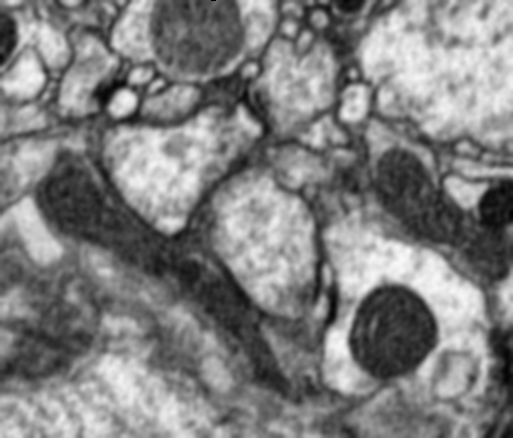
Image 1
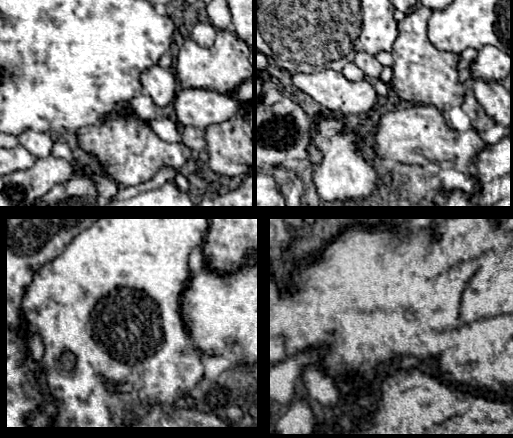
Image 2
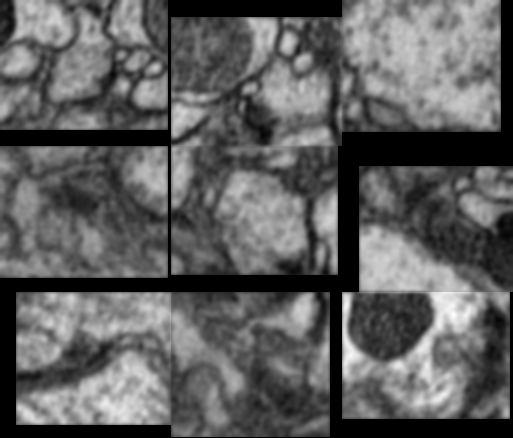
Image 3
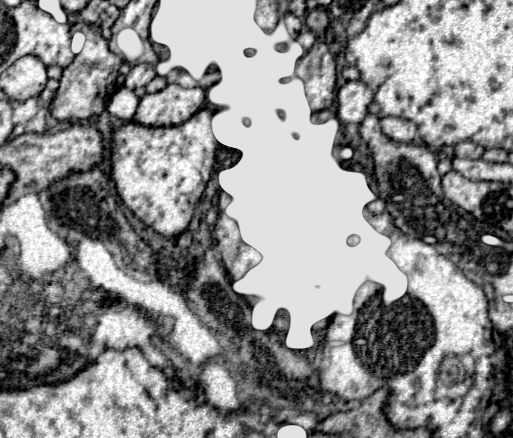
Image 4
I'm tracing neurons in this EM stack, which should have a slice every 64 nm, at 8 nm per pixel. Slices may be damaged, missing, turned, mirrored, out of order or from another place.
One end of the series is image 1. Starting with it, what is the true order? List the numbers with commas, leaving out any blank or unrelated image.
1, 4, 3, 2

